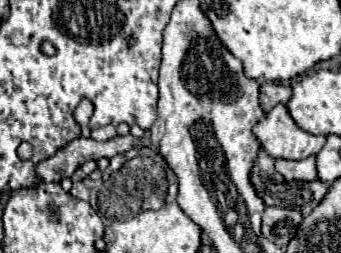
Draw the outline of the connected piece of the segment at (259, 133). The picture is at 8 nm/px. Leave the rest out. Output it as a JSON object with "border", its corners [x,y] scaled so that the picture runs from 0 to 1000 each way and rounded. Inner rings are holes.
{"border":[[[812,411],[795,443],[783,443],[777,474],[742,506],[742,538],[795,625],[836,632],[889,632],[930,609],[953,569],[953,538],[883,514],[842,443],[836,411]]]}

